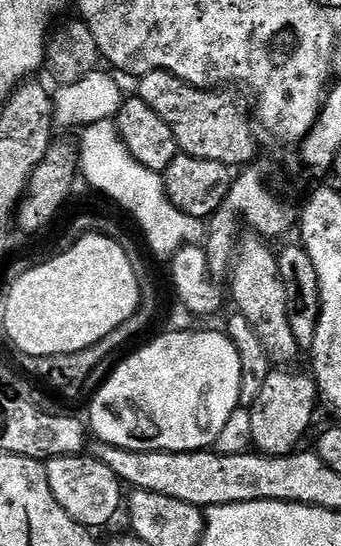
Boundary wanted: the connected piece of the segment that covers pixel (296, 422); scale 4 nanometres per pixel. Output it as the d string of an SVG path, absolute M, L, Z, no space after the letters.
M277 367L274 373L265 377L257 398L251 403L252 448L269 457L282 457L294 452L301 436L309 429L313 421L313 412L319 406L317 384L308 372L288 373L288 368Z

